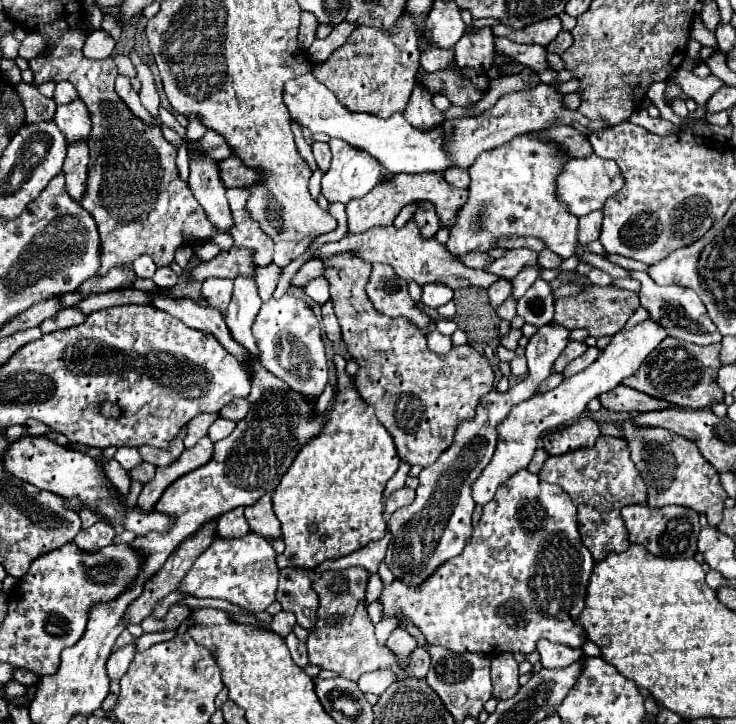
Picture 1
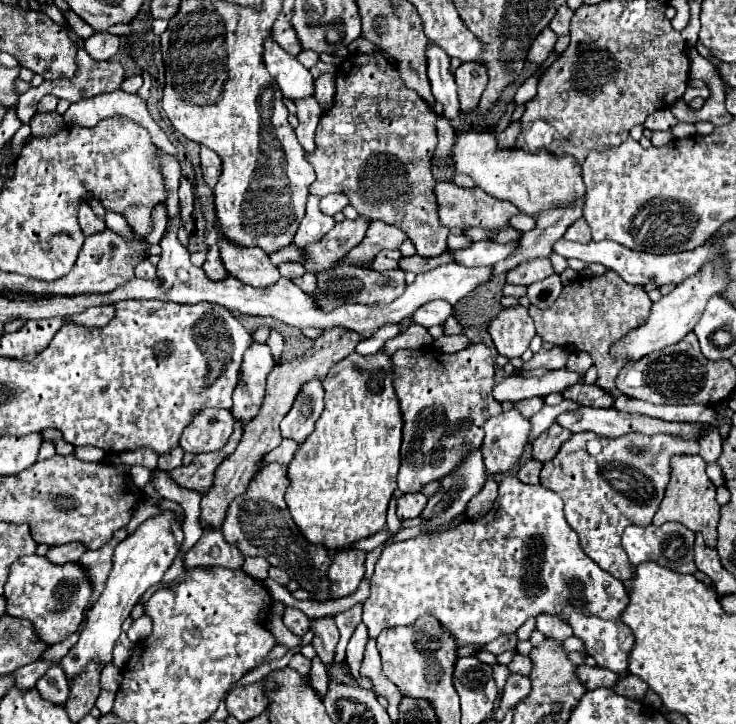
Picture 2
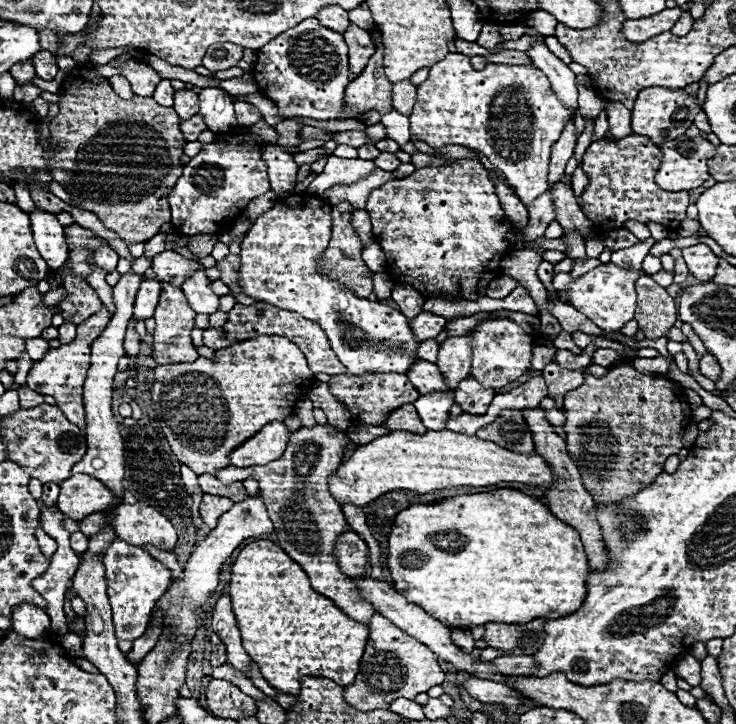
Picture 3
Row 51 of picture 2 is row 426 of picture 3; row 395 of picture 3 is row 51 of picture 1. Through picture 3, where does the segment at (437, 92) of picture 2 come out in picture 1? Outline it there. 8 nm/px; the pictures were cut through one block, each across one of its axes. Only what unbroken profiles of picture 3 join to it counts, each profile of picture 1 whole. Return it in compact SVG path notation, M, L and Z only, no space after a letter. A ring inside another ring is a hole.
M428 48L420 56L420 68L424 72L438 72L446 68L446 62L452 62L454 54L452 50L438 50L438 48Z

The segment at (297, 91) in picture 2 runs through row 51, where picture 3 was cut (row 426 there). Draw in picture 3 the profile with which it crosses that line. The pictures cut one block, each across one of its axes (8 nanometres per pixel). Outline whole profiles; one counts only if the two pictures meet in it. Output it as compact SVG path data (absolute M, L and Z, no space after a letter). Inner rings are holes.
M270 422L258 434L230 452L230 464L236 468L248 468L278 460L288 444L288 436L290 432L284 428L282 422Z

